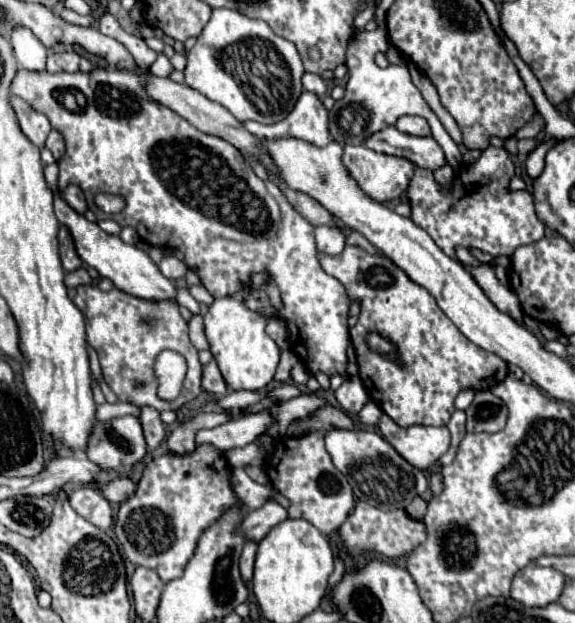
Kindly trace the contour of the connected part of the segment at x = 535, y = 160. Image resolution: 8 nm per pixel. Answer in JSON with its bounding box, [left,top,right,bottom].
[527,141,555,179]

